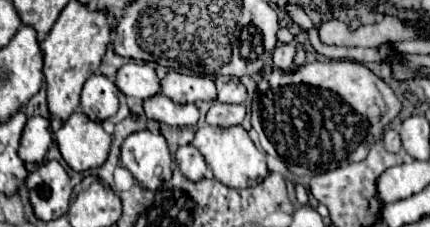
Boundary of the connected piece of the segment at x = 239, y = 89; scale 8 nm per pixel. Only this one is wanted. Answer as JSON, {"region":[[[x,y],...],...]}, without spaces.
{"region":[[[228,79],[218,89],[220,103],[244,103],[246,101],[246,87],[240,81]]]}

